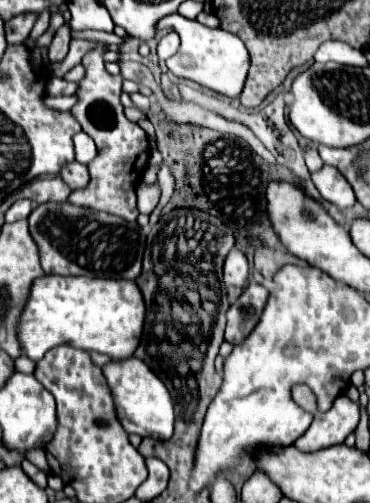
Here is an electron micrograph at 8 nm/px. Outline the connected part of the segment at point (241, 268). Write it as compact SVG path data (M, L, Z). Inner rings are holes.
M234 247L228 253L224 265L226 265L226 269L224 269L224 283L226 285L244 287L246 279L248 279L248 259L246 259L246 255Z

